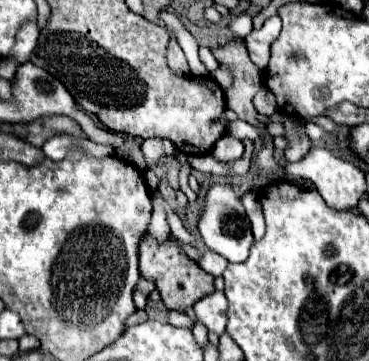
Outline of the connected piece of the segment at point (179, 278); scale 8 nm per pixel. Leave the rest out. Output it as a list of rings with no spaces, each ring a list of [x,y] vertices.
[[[146,232],[142,236],[138,254],[140,254],[140,258],[138,258],[140,276],[146,278],[146,280],[152,280],[156,284],[166,308],[170,308],[170,310],[190,308],[200,298],[204,298],[206,294],[214,292],[214,276],[206,274],[194,260],[190,260],[182,252],[182,248],[172,240],[172,236],[168,240],[164,240],[164,242],[154,242],[154,238]]]

